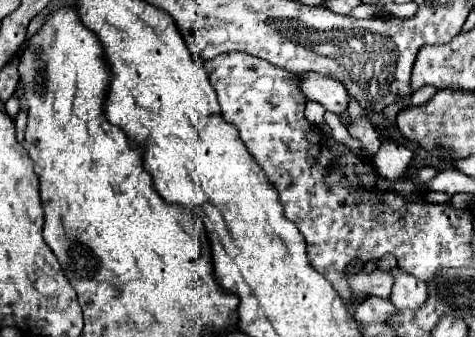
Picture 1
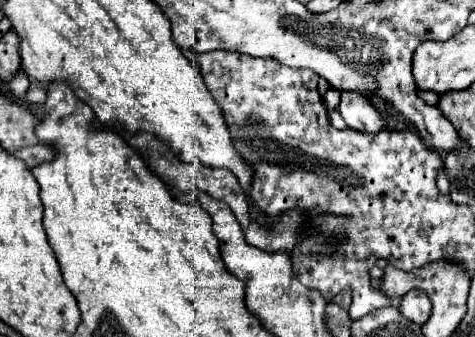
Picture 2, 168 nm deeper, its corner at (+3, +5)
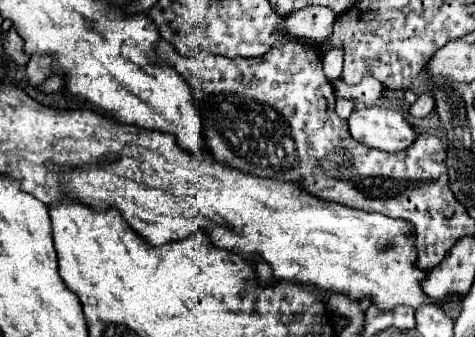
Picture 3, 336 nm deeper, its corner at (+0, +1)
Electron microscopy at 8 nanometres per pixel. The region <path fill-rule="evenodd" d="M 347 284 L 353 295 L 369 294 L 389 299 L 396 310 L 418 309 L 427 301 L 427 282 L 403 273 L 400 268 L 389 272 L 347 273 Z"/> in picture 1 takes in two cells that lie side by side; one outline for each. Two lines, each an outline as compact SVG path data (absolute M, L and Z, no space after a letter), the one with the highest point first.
M394 268L389 273L394 277L394 285L389 300L396 310L418 309L427 301L427 282L419 281L417 277L403 273L400 268Z
M376 269L369 274L358 272L358 274L347 273L346 276L353 295L369 294L385 299L391 297L394 277L389 272L385 273Z

